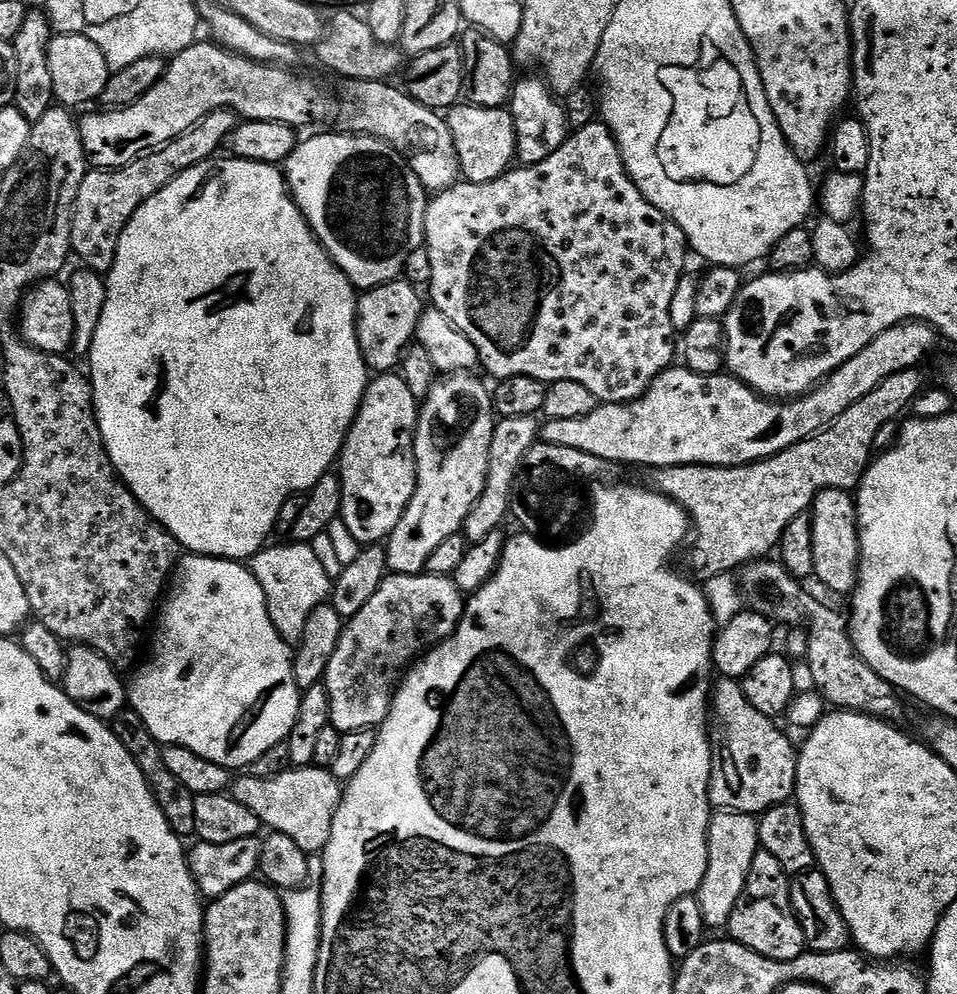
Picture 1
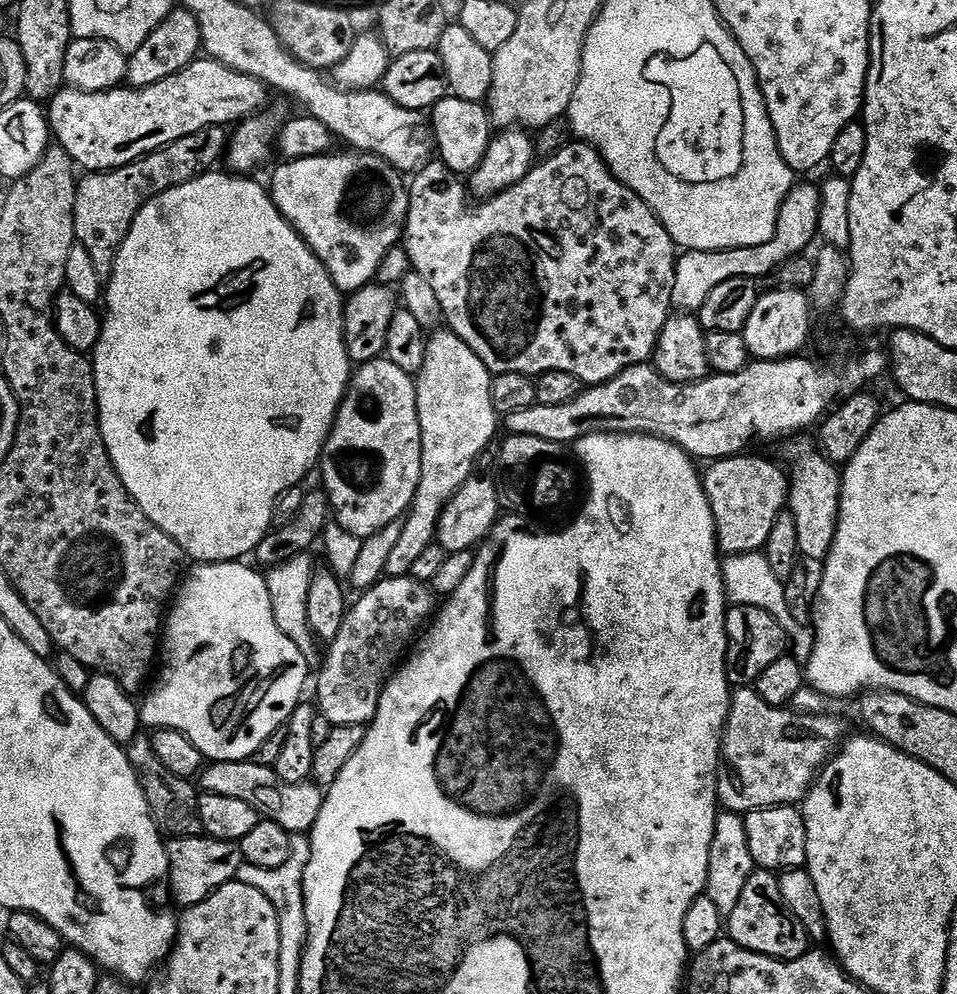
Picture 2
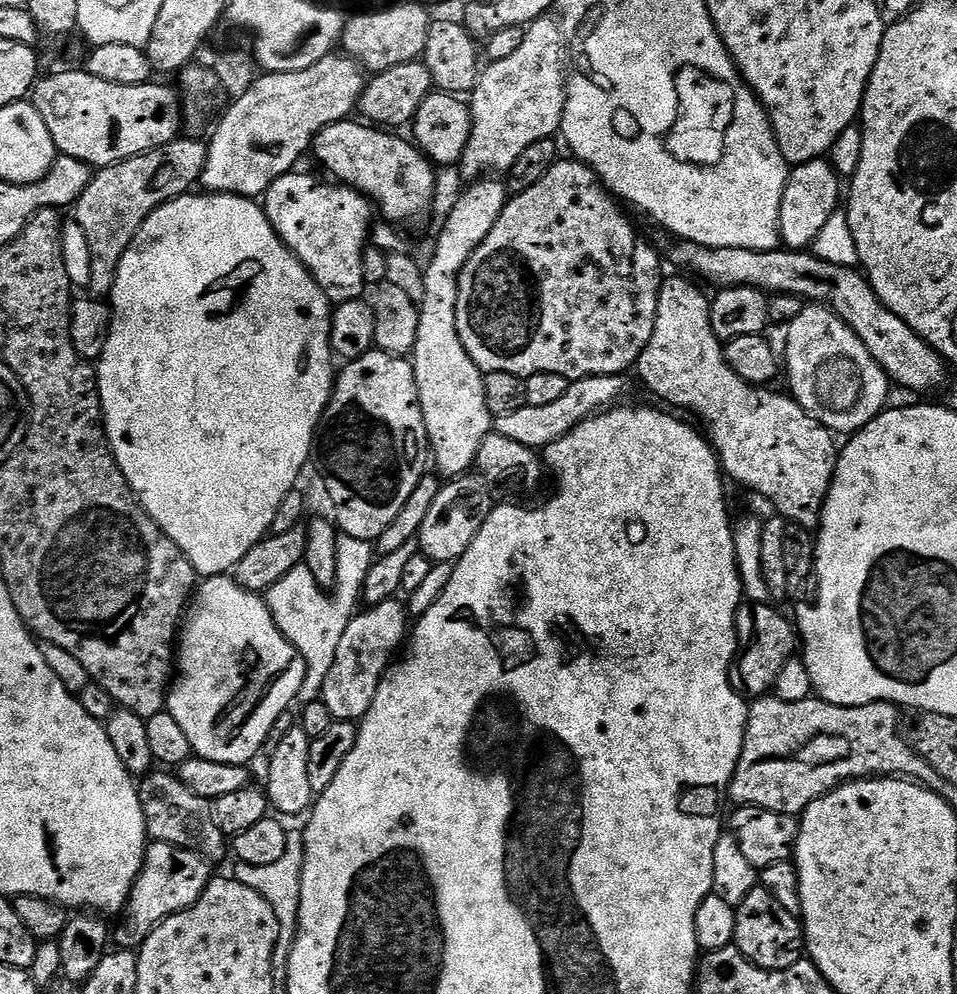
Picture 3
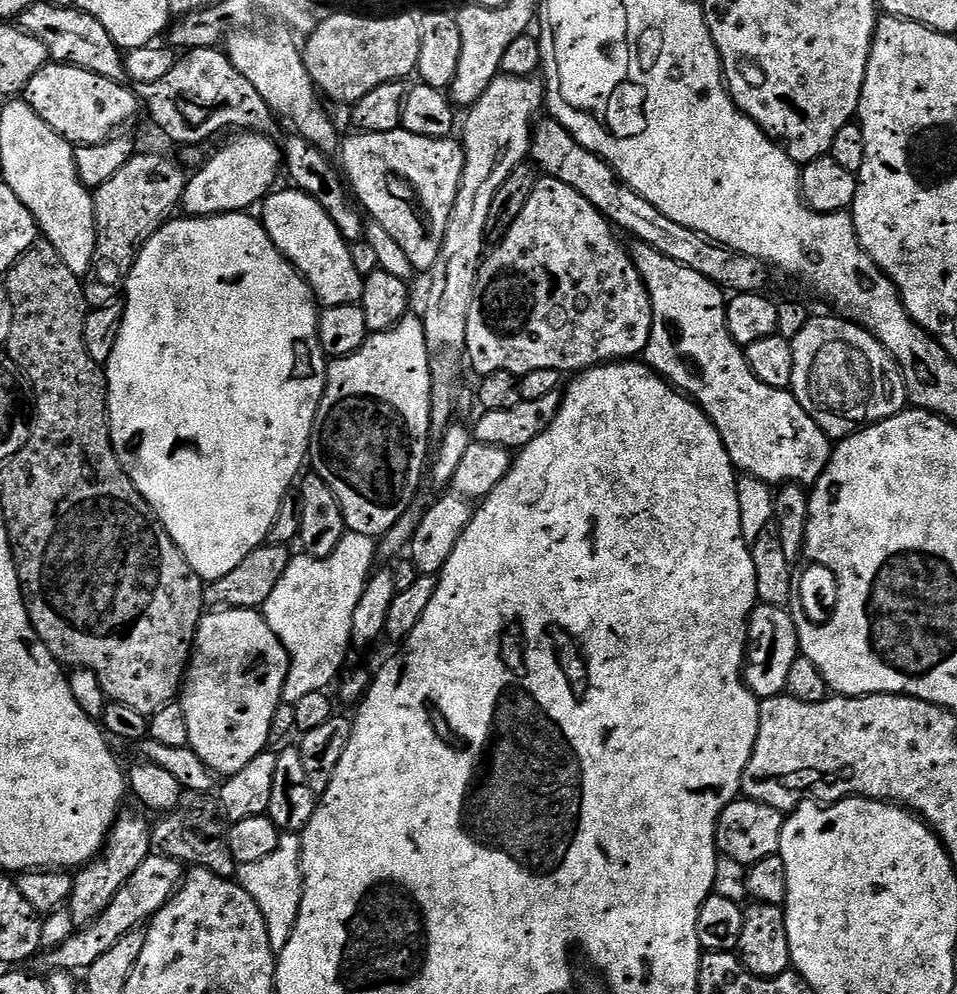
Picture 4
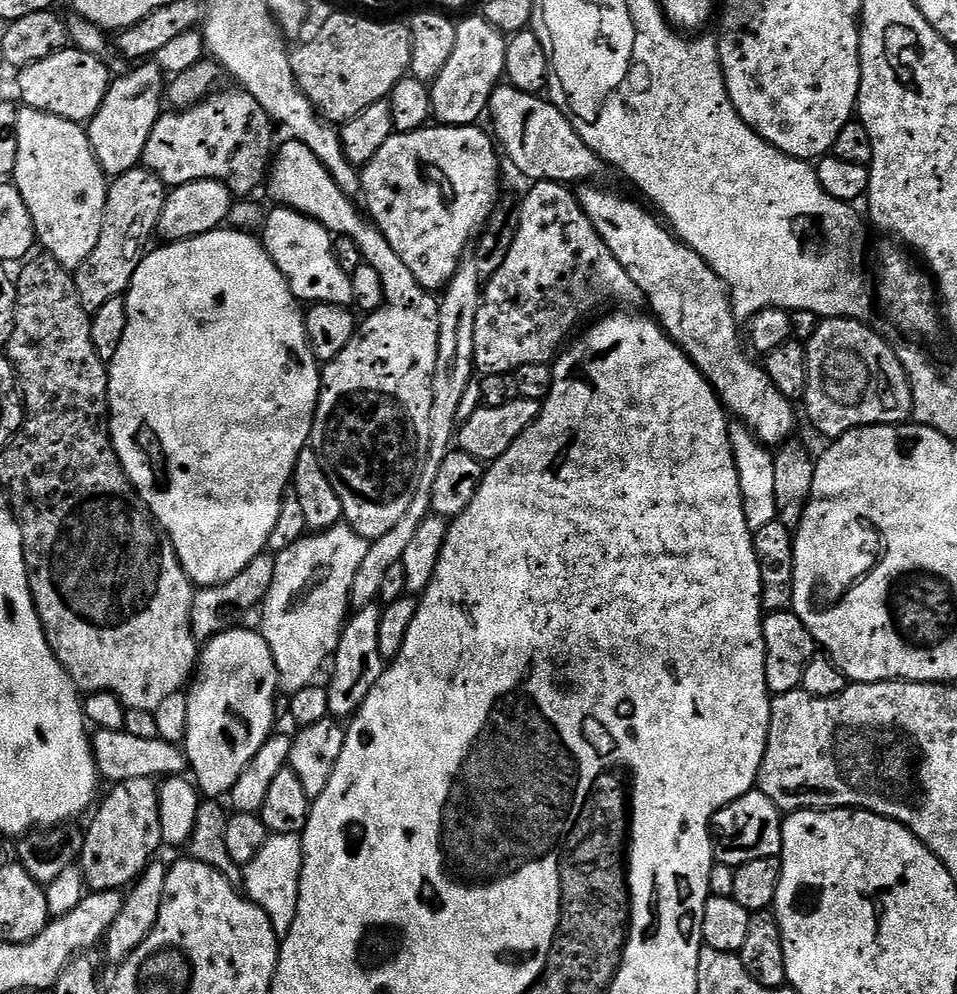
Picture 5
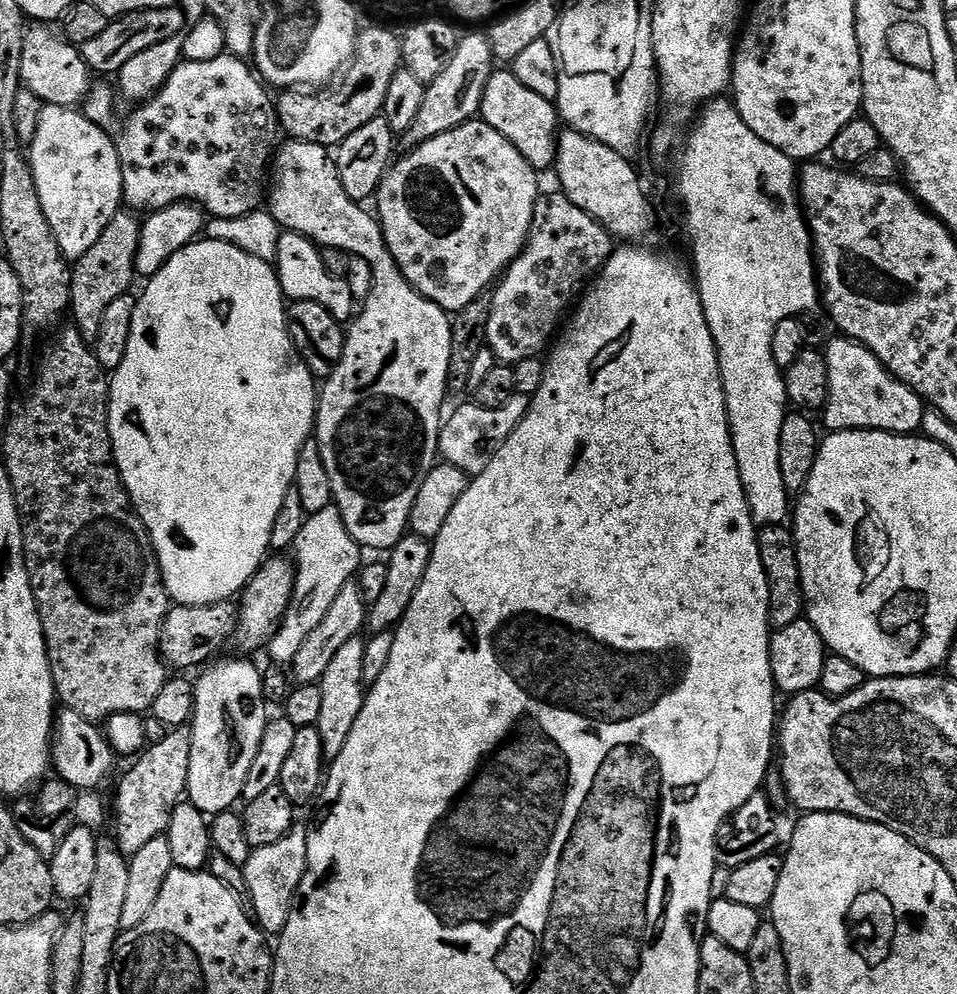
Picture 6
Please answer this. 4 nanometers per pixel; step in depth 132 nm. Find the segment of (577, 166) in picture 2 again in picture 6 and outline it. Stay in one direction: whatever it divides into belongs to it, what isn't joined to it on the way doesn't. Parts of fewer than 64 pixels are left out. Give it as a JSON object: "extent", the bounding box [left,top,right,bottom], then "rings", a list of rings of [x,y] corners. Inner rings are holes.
{"extent":[486,190,613,366],"rings":[[[553,190],[549,196],[548,193],[541,195],[539,202],[534,206],[534,222],[530,226],[530,234],[524,249],[520,251],[520,257],[500,277],[492,292],[486,347],[496,355],[497,361],[511,366],[526,358],[540,356],[543,348],[547,349],[553,343],[574,301],[585,291],[589,281],[604,267],[604,263],[612,257],[613,251],[612,235],[597,220],[590,218],[586,210],[578,210],[578,206],[574,206],[574,202],[570,202],[570,198],[566,198],[563,192]]]}

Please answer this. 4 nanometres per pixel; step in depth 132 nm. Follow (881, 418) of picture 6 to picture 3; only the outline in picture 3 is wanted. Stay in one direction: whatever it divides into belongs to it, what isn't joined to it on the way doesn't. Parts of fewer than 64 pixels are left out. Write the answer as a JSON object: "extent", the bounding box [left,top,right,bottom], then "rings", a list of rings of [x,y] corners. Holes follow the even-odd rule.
{"extent":[782,303,890,434],"rings":[[[809,303],[794,318],[792,324],[787,325],[788,345],[782,348],[782,360],[786,365],[786,376],[788,372],[788,384],[790,395],[796,403],[801,404],[806,411],[820,424],[825,424],[829,432],[833,434],[851,434],[859,428],[864,428],[868,423],[885,411],[888,400],[888,388],[890,381],[888,375],[882,370],[878,362],[862,346],[862,338],[854,334],[854,330],[840,316],[835,316],[830,309],[823,304]]]}

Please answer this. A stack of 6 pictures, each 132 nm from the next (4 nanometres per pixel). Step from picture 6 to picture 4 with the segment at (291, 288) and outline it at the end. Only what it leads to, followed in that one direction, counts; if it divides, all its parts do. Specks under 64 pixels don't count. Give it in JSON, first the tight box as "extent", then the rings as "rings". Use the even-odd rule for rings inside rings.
{"extent":[262,190,364,308],"rings":[[[299,190],[291,191],[273,191],[262,204],[262,223],[274,246],[300,271],[312,295],[324,308],[359,304],[364,277],[358,274],[358,270],[354,270],[349,241],[344,241],[339,226],[332,221],[331,214],[320,205],[323,203],[317,197],[307,196]]]}

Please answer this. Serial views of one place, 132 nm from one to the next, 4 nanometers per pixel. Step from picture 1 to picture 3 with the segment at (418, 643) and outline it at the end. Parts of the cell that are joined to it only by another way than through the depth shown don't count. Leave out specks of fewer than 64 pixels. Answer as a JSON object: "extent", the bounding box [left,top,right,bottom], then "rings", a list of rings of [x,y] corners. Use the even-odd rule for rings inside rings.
{"extent":[322,598,409,720],"rings":[[[396,598],[365,607],[353,616],[350,626],[346,626],[346,634],[342,634],[342,642],[338,642],[334,667],[326,674],[322,693],[324,705],[330,709],[333,720],[363,720],[374,702],[374,694],[378,694],[378,686],[384,681],[385,672],[393,663],[392,655],[401,651],[409,632],[408,609]]]}

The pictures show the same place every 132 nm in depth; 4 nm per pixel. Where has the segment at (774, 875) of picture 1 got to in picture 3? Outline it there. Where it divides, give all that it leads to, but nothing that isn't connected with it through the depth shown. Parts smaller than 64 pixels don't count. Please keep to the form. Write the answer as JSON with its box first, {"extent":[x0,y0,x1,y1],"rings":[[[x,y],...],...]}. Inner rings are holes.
{"extent":[734,886,805,972],"rings":[[[759,886],[750,890],[744,901],[735,905],[735,910],[734,947],[754,966],[767,972],[777,972],[794,966],[805,955],[804,926],[800,917],[785,910],[770,890]]]}

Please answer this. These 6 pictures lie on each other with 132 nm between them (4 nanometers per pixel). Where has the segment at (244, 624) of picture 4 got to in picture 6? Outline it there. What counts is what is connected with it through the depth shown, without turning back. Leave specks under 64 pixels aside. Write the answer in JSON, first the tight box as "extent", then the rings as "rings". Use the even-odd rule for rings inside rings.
{"extent":[186,659,270,814],"rings":[[[217,659],[203,669],[204,677],[194,684],[196,708],[190,721],[192,745],[186,796],[205,814],[237,807],[236,799],[243,797],[246,774],[250,774],[250,765],[258,758],[258,746],[262,746],[262,734],[270,719],[270,705],[263,696],[261,669],[248,661],[251,659],[240,659],[244,660]]]}

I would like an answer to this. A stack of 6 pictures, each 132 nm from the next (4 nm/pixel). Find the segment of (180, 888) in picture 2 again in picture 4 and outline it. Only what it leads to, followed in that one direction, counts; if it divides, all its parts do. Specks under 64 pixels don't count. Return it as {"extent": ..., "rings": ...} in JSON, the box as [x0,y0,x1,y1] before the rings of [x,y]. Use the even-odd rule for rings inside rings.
{"extent":[47,854,185,972],"rings":[[[159,854],[148,856],[146,862],[142,862],[142,866],[134,870],[134,874],[130,874],[126,886],[118,890],[110,906],[106,906],[104,913],[94,923],[83,925],[73,932],[70,938],[66,938],[62,946],[47,953],[49,962],[57,964],[64,972],[76,972],[79,968],[80,971],[87,970],[94,962],[98,962],[98,958],[102,958],[102,954],[106,954],[106,950],[110,950],[110,946],[114,946],[114,942],[118,942],[118,938],[147,925],[148,921],[158,914],[158,910],[166,906],[168,899],[180,889],[185,875],[185,865],[180,861]]]}

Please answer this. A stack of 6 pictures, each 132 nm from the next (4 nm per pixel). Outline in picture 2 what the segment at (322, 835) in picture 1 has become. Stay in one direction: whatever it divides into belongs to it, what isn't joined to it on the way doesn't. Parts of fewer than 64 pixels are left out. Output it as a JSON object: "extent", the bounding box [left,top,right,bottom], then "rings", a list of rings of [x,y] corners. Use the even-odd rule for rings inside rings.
{"extent":[198,760,324,834],"rings":[[[251,760],[209,763],[198,777],[198,788],[201,793],[222,794],[222,798],[250,802],[261,818],[278,822],[278,826],[293,834],[311,833],[324,805],[324,792],[317,784],[287,784],[278,778],[275,767],[254,765]]]}

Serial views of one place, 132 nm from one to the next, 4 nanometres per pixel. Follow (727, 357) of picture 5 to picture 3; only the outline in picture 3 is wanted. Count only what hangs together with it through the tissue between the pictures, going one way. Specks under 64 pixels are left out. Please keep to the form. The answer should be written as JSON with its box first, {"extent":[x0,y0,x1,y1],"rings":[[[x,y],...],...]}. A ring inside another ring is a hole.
{"extent":[634,274,838,530],"rings":[[[672,274],[672,276],[663,281],[660,286],[660,297],[658,298],[658,318],[654,322],[654,334],[650,338],[650,342],[646,346],[646,350],[642,350],[642,354],[638,358],[634,372],[640,375],[640,380],[657,396],[660,400],[665,400],[673,409],[689,408],[696,416],[701,416],[708,423],[707,439],[716,450],[717,456],[720,457],[721,469],[726,473],[729,481],[737,480],[740,484],[745,484],[752,492],[757,492],[764,500],[769,500],[773,504],[775,511],[783,516],[789,524],[797,524],[799,528],[807,528],[809,530],[819,529],[820,515],[824,512],[824,499],[828,497],[828,491],[832,485],[834,478],[834,470],[836,469],[836,457],[838,455],[838,440],[833,433],[829,432],[825,424],[820,424],[809,414],[801,404],[796,403],[791,395],[780,392],[771,392],[773,389],[768,386],[757,386],[748,384],[742,378],[738,378],[738,374],[734,374],[734,370],[730,370],[730,366],[724,357],[724,344],[714,334],[714,326],[710,326],[710,310],[712,309],[709,297],[704,297],[704,292],[699,288],[699,283],[691,284],[688,279],[680,274]]]}

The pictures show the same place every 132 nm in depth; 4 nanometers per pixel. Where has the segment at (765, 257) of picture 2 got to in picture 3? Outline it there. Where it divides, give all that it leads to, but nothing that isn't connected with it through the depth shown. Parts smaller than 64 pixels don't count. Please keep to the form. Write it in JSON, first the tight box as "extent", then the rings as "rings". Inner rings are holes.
{"extent":[780,159,842,250],"rings":[[[827,159],[811,160],[795,165],[789,171],[786,190],[780,203],[780,238],[783,247],[789,250],[808,250],[815,245],[818,234],[824,233],[826,222],[841,207],[842,178]]]}

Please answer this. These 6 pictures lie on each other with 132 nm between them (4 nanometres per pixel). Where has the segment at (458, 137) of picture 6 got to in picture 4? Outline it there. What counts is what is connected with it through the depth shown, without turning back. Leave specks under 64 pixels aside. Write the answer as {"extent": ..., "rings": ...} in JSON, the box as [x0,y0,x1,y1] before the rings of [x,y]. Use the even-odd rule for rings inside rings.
{"extent":[338,130,464,273],"rings":[[[403,130],[394,132],[357,131],[343,141],[338,149],[339,163],[350,189],[351,195],[360,199],[360,204],[377,220],[382,230],[390,233],[390,238],[406,250],[413,269],[417,273],[427,273],[438,262],[446,226],[450,222],[450,210],[454,210],[454,198],[458,198],[458,186],[462,182],[464,169],[464,146],[459,139],[422,138]]]}

